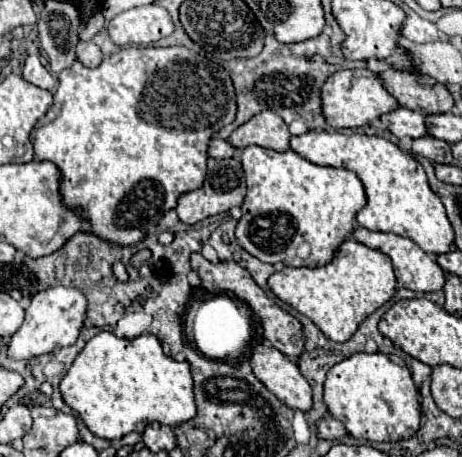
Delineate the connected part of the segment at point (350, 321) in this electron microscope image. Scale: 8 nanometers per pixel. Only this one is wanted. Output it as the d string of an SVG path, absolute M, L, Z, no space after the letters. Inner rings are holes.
M348 237L338 247L332 263L316 269L284 267L268 279L268 285L278 299L306 315L328 339L340 343L348 341L358 325L396 293L396 277L390 257L358 243L354 237Z

